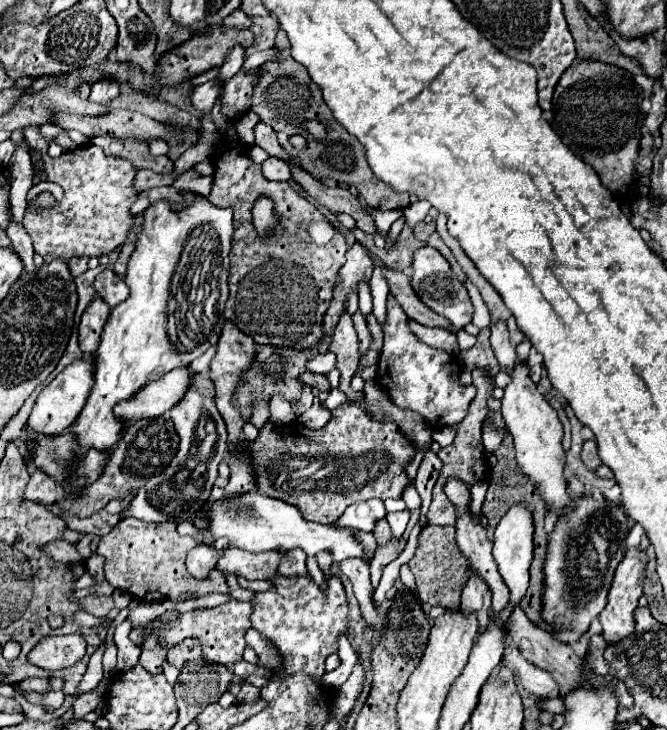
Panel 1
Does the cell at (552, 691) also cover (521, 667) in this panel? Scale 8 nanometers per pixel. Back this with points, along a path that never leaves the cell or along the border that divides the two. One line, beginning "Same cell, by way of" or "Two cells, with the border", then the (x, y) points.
Same cell, by way of (538, 680)

